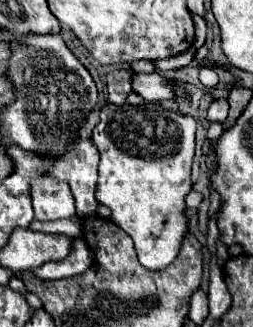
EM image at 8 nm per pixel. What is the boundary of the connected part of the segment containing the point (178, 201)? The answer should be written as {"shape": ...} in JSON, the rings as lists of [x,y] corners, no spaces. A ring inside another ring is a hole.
{"shape":[[[107,103],[101,109],[101,119],[93,129],[91,141],[99,151],[99,183],[97,183],[97,201],[111,209],[111,219],[121,227],[133,241],[137,249],[139,263],[149,271],[165,269],[181,247],[181,239],[187,233],[185,225],[185,195],[191,191],[191,163],[195,151],[195,119],[181,115],[177,111],[163,109],[159,103],[143,105],[113,105]],[[123,143],[163,143],[163,145],[123,145]]]}

